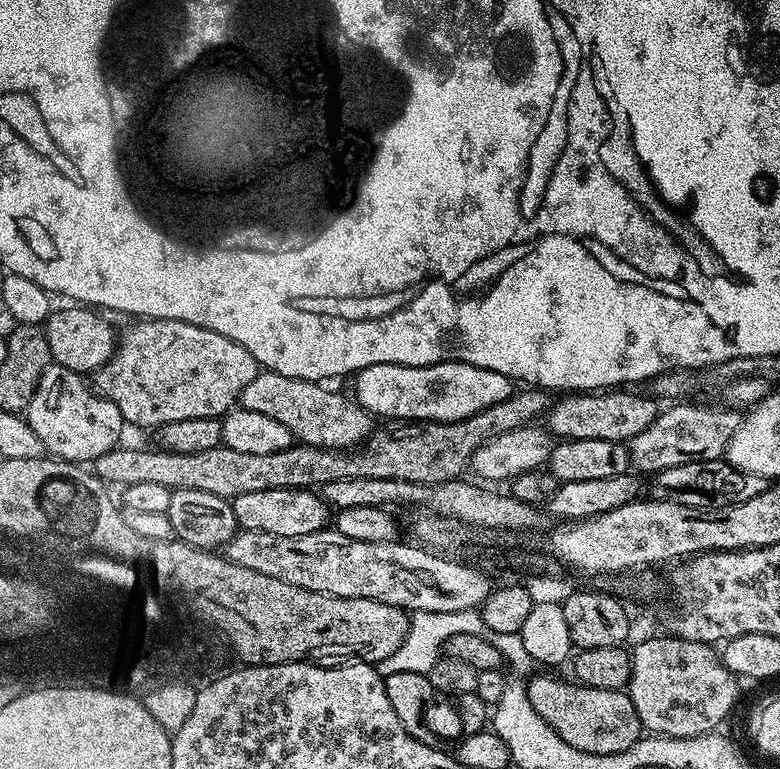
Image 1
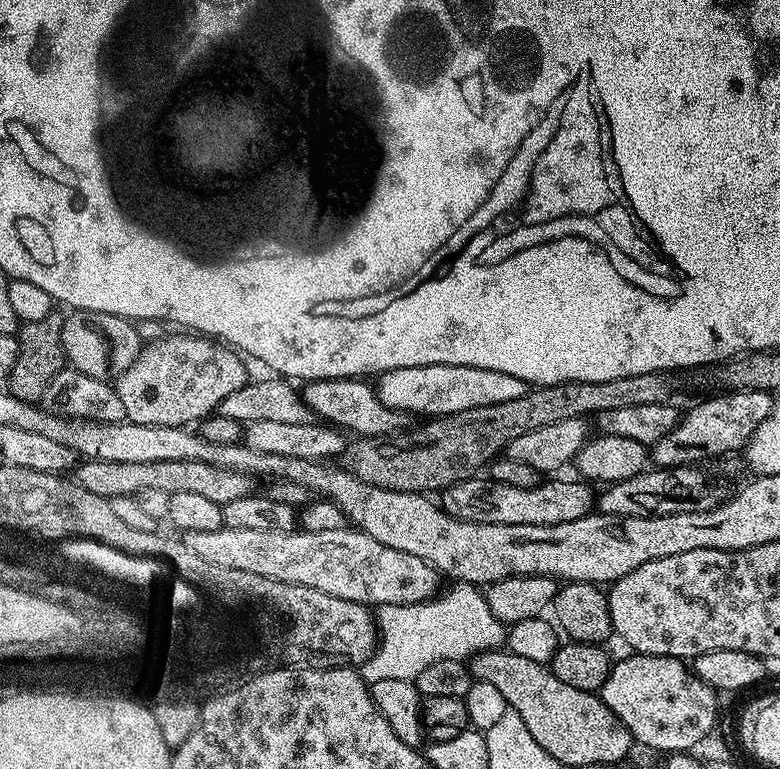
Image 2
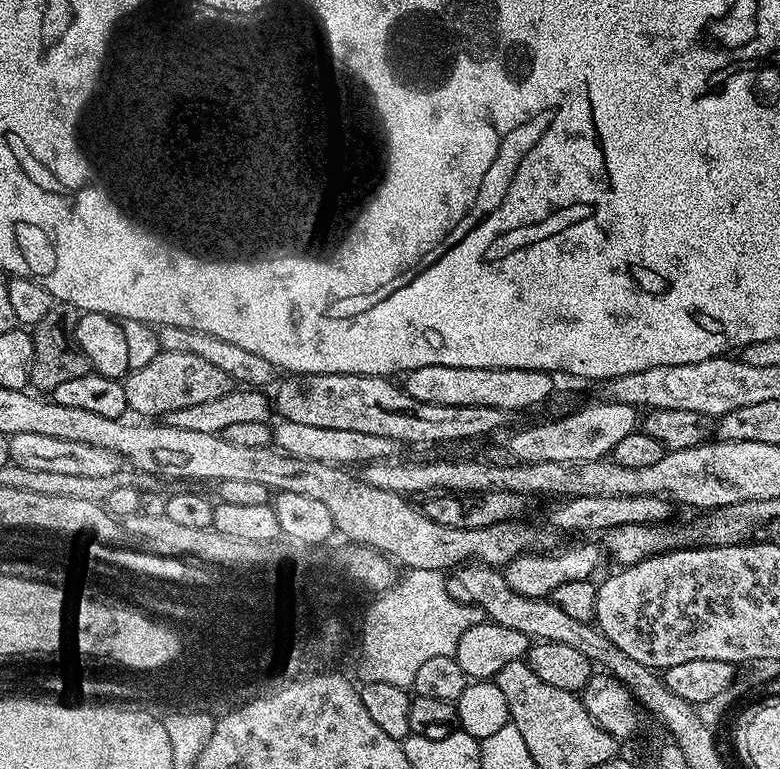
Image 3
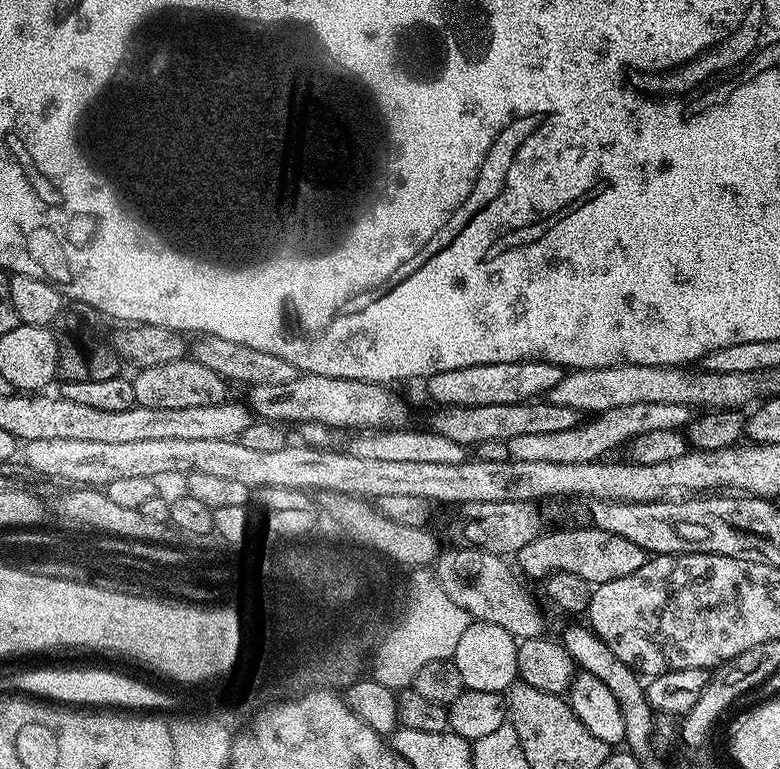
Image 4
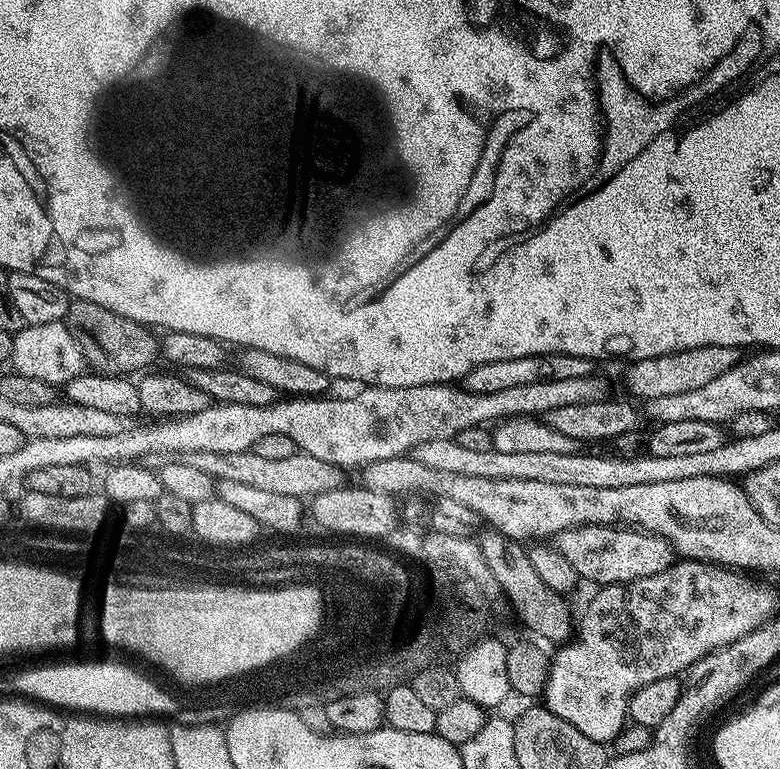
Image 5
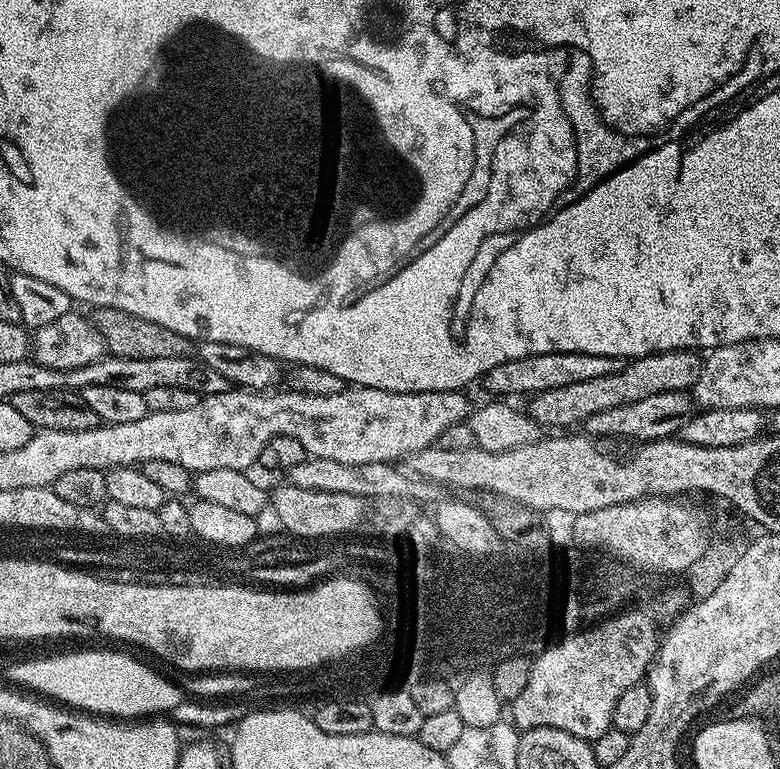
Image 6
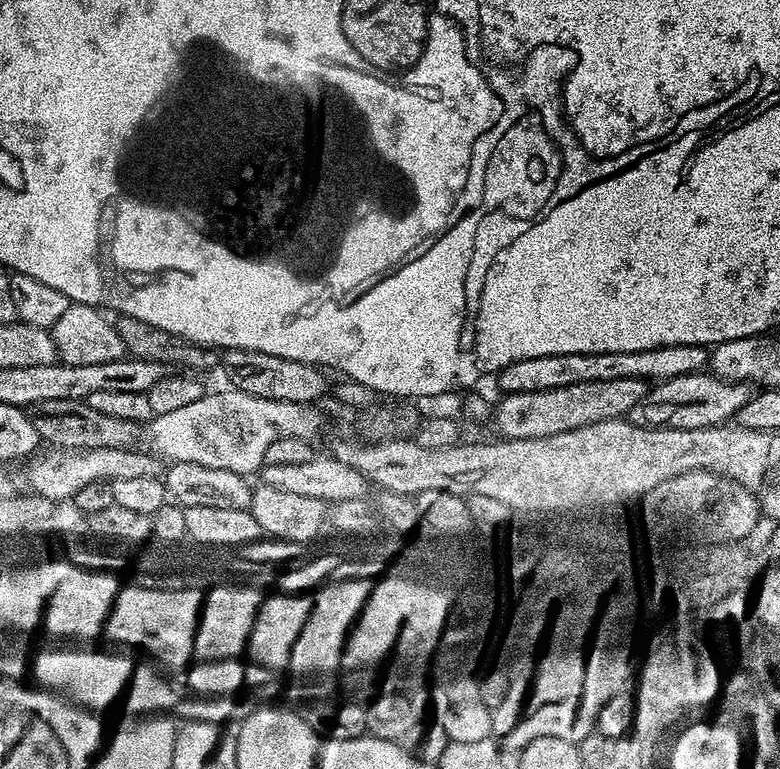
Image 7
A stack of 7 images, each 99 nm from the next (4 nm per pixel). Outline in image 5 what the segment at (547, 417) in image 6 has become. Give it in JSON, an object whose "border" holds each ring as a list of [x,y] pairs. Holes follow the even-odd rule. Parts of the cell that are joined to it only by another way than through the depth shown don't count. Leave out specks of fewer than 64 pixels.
{"border":[[[698,346],[694,350],[662,354],[658,358],[642,358],[627,365],[629,368],[624,376],[624,384],[628,387],[627,395],[637,401],[666,398],[666,394],[682,394],[686,390],[699,390],[700,387],[707,386],[713,378],[730,370],[730,366],[737,364],[740,359],[741,349],[730,346]]]}

